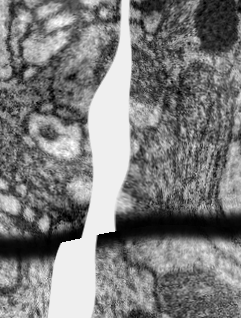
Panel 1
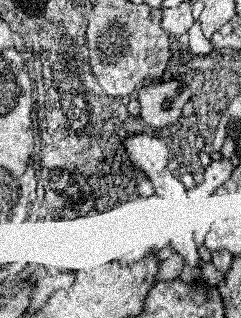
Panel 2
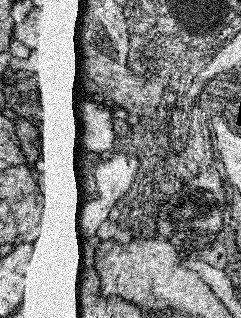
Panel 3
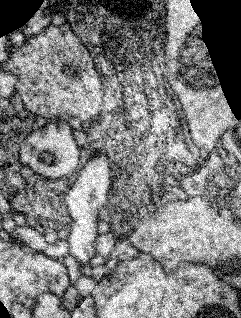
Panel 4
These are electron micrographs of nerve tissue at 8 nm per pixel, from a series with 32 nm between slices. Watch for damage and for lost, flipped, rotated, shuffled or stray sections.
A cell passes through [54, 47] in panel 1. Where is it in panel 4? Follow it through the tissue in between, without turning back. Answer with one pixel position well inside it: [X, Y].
[3, 86]

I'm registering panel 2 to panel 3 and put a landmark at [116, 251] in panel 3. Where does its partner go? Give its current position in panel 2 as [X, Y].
[137, 267]

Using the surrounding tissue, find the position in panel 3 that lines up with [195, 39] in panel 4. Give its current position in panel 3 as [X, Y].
[236, 73]

